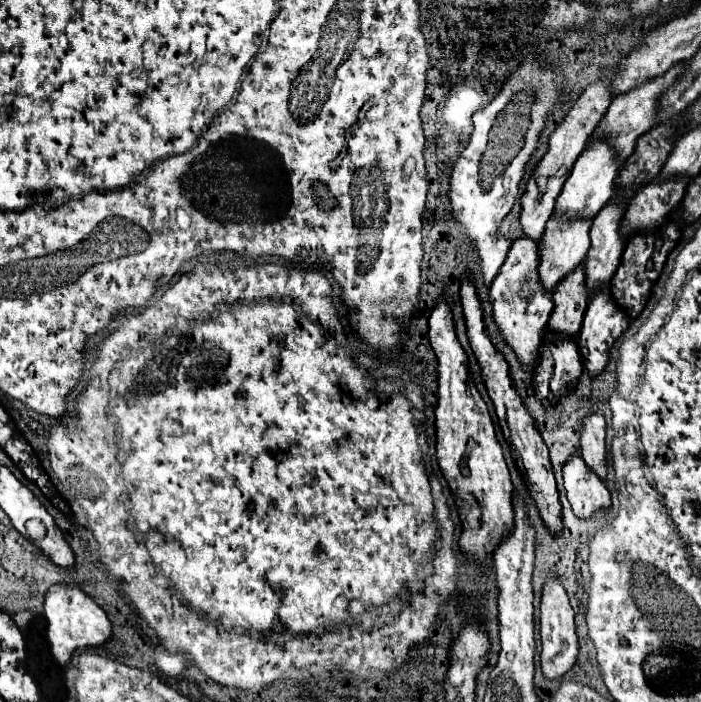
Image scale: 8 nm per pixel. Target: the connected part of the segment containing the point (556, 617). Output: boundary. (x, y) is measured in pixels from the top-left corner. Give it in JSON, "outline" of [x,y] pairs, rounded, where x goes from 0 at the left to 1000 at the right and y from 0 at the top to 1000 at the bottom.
{"outline":[[[785,823],[776,832],[773,843],[773,860],[770,860],[770,892],[773,892],[773,932],[770,932],[770,946],[773,946],[773,960],[782,969],[796,969],[802,966],[822,943],[825,934],[825,909],[822,909],[822,892],[819,892],[819,869],[810,858],[810,849],[802,838],[802,832],[793,823]]]}

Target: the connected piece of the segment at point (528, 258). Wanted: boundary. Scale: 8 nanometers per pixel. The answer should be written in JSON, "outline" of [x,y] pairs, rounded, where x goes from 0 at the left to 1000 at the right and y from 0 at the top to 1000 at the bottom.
{"outline":[[[739,339],[713,382],[710,393],[699,407],[699,430],[705,459],[719,481],[719,487],[739,504],[745,524],[762,524],[767,516],[767,493],[773,493],[773,470],[787,447],[787,425],[773,413],[767,396],[767,348],[753,339]]]}

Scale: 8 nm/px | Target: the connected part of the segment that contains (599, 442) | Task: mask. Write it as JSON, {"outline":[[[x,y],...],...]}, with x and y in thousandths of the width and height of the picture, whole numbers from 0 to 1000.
{"outline":[[[845,590],[833,598],[827,632],[830,632],[830,655],[842,661],[847,675],[864,684],[867,644],[864,644],[864,601],[859,590]]]}

